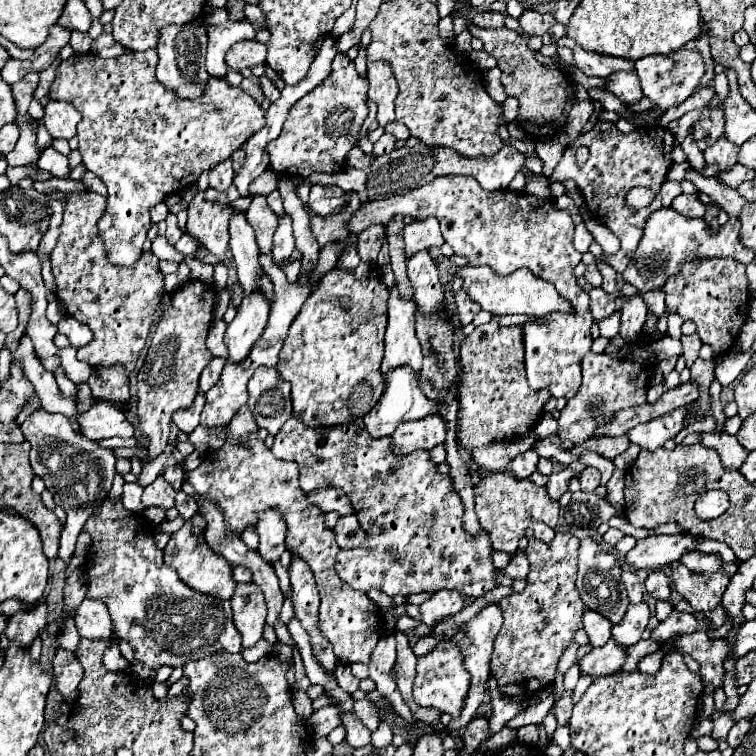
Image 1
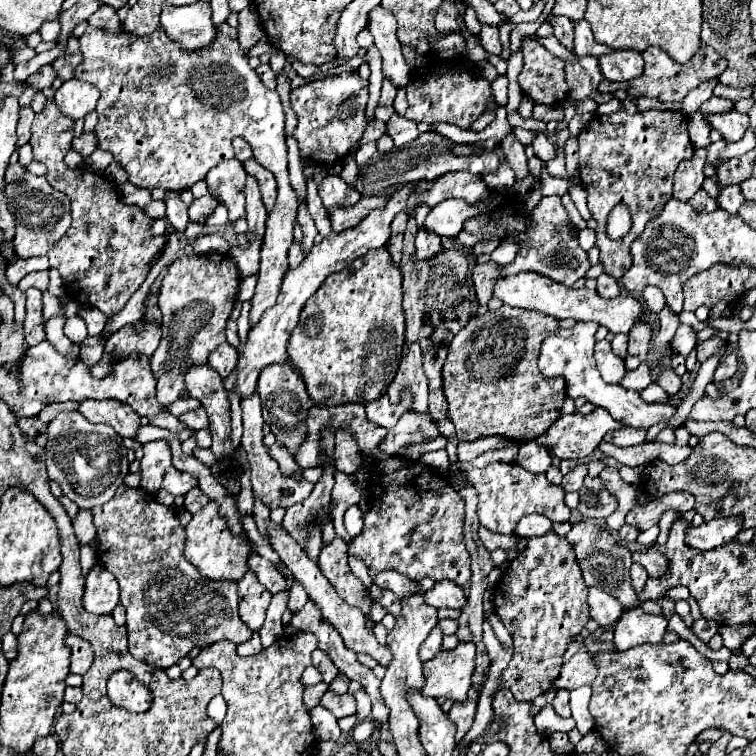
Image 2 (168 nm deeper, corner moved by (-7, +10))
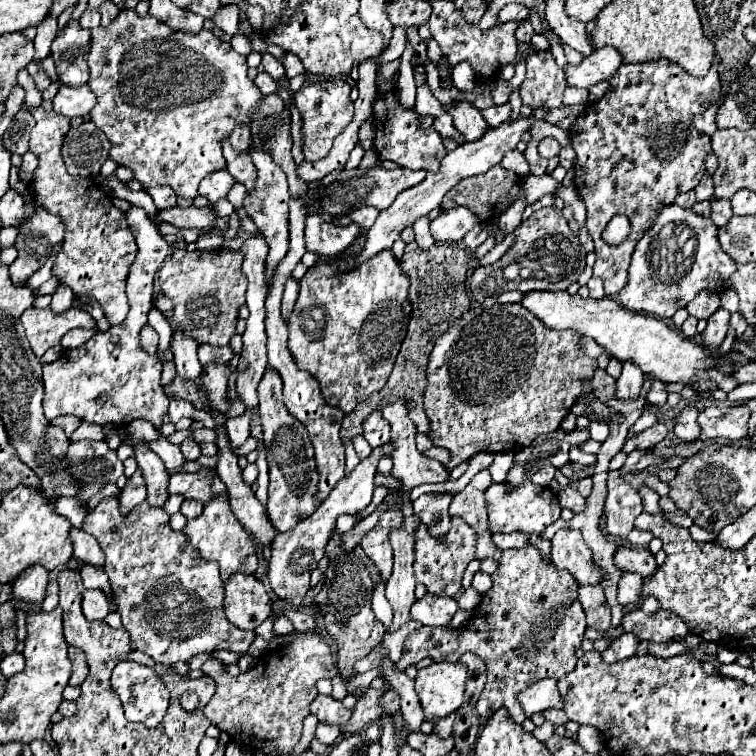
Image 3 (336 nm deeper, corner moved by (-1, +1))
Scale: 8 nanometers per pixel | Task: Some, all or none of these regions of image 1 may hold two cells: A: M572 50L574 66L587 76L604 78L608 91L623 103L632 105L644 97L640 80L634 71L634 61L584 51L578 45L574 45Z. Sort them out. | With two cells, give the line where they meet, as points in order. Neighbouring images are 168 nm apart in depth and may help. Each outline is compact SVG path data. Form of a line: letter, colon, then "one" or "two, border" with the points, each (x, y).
A: two, border (633, 71), (618, 70), (603, 77)

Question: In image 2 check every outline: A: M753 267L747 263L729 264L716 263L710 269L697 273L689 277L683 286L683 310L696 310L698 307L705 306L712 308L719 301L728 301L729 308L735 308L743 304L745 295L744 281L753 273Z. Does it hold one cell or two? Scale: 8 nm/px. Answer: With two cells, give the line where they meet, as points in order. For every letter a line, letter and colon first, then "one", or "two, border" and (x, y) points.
A: one

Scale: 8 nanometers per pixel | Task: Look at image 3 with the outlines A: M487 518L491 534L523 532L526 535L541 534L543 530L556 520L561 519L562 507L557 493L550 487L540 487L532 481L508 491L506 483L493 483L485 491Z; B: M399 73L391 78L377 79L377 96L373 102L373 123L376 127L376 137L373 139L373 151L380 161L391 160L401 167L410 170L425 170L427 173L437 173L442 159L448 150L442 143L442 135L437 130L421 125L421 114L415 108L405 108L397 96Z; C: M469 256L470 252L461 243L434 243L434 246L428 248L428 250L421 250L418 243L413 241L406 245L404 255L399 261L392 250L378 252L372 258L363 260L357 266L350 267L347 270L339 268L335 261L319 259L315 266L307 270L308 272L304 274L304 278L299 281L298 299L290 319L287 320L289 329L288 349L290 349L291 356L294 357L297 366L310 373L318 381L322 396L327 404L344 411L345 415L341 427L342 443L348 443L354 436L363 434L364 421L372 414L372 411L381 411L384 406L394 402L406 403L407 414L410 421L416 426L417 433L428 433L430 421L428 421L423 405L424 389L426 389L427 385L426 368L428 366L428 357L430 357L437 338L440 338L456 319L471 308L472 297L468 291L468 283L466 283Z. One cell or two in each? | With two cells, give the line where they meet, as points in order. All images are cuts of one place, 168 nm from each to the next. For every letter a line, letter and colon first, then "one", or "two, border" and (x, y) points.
A: one
B: one
C: two, border (399, 261), (401, 271), (409, 280), (411, 311), (405, 335), (384, 385), (345, 414)

